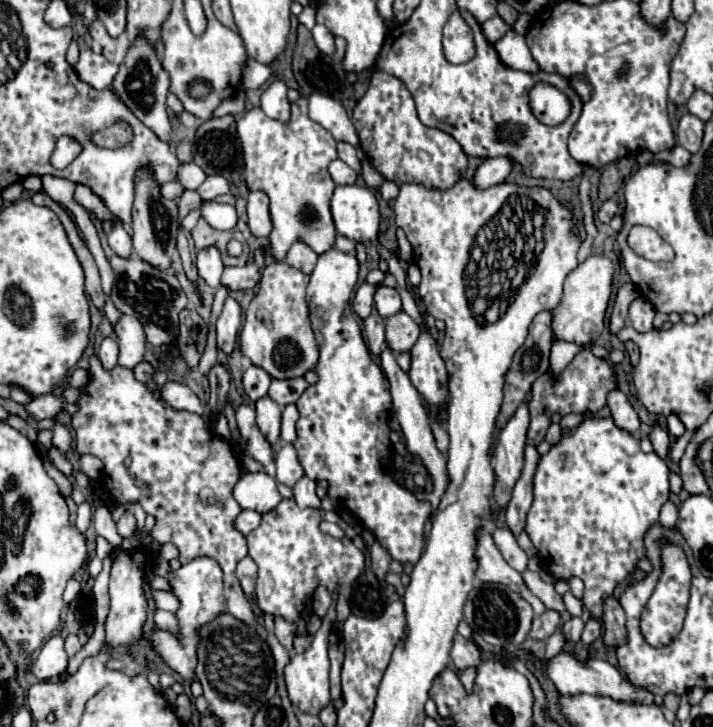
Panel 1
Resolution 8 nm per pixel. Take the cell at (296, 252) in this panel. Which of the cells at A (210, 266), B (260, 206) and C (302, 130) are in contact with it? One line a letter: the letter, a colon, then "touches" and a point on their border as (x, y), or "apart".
A: apart
B: apart
C: touches (304, 243)

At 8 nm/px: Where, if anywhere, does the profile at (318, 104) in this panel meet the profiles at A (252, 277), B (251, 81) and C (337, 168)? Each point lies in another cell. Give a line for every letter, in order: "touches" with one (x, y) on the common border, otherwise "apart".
A: apart
B: apart
C: apart

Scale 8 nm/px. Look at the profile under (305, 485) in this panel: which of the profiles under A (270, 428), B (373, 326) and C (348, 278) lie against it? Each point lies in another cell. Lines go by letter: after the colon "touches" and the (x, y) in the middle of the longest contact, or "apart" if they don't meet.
A: apart
B: apart
C: touches (309, 478)

